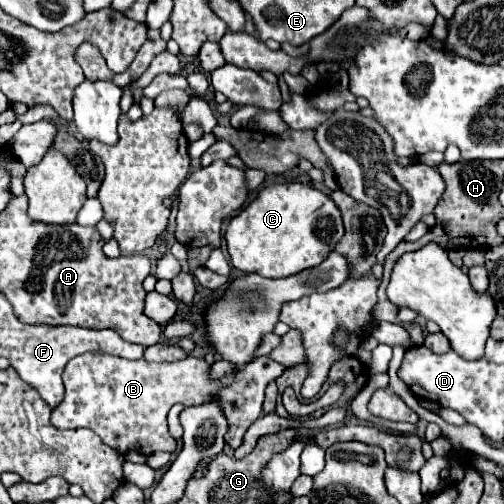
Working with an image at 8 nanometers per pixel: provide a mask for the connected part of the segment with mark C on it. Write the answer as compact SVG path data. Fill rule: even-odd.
M272 184L236 214L226 230L228 254L240 272L256 272L266 278L284 278L318 266L342 238L342 214L332 198L310 184Z

